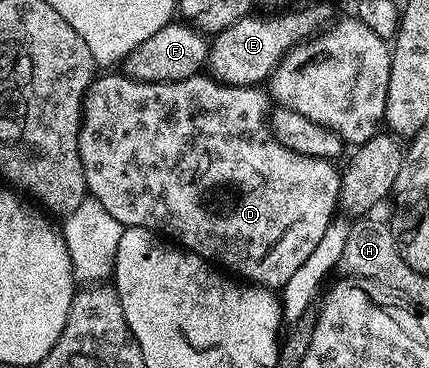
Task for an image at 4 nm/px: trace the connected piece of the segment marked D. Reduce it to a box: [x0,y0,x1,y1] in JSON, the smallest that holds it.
[78,73,341,289]

